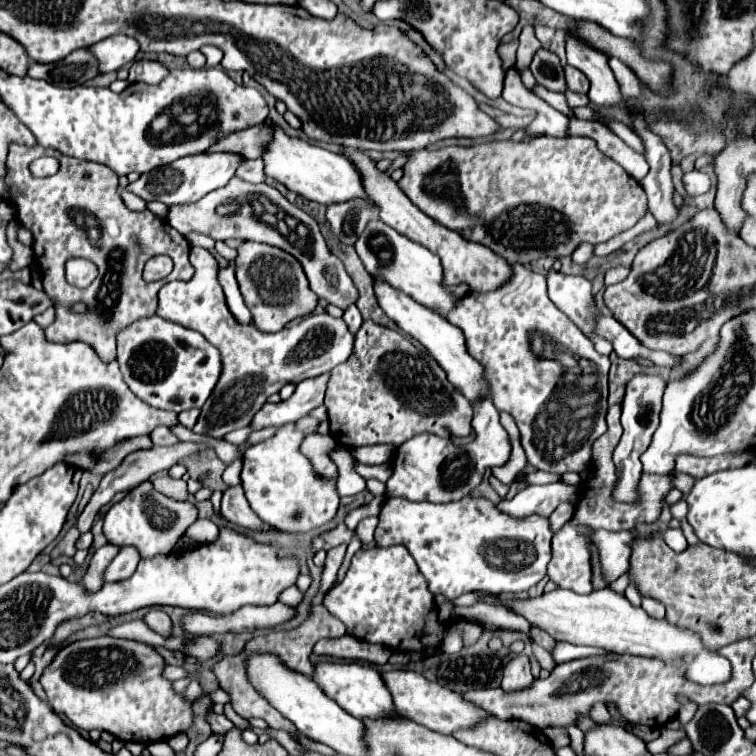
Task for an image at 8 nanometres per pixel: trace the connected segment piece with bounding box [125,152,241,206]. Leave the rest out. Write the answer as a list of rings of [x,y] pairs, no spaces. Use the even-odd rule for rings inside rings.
[[[195,154],[195,156],[185,156],[179,158],[177,162],[171,162],[169,166],[161,166],[157,170],[151,170],[149,174],[141,174],[135,182],[129,182],[125,186],[127,192],[133,192],[135,196],[141,196],[147,202],[163,202],[167,206],[173,204],[189,204],[189,202],[197,202],[199,198],[203,198],[205,194],[209,194],[211,190],[217,190],[221,186],[225,186],[233,176],[235,170],[239,166],[241,158],[235,154]]]

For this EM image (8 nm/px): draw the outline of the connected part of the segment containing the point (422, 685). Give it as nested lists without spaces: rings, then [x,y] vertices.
[[[391,670],[391,672],[381,672],[381,680],[385,682],[387,690],[393,696],[393,706],[395,712],[403,718],[409,718],[429,730],[441,732],[441,734],[451,734],[457,728],[469,728],[475,726],[477,722],[485,720],[489,714],[477,706],[471,706],[471,702],[463,702],[463,696],[427,680],[425,676],[413,672],[413,670]]]

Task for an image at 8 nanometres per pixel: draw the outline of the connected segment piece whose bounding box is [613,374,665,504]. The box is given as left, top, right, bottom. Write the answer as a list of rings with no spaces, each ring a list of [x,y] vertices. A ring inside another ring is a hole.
[[[649,374],[635,376],[627,386],[627,394],[623,400],[623,412],[621,412],[621,424],[623,424],[625,432],[613,450],[613,464],[615,464],[615,474],[617,474],[617,482],[613,486],[613,500],[617,500],[617,502],[625,502],[625,504],[637,502],[637,486],[641,480],[639,456],[647,450],[651,436],[659,426],[663,390],[665,390],[665,382],[661,378],[649,376]]]

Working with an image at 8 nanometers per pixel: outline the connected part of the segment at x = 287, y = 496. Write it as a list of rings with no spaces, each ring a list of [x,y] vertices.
[[[293,422],[281,426],[271,438],[249,448],[243,454],[241,486],[251,510],[269,526],[283,532],[311,532],[313,528],[333,520],[339,508],[335,480],[321,478],[307,456],[299,452],[305,434]]]

